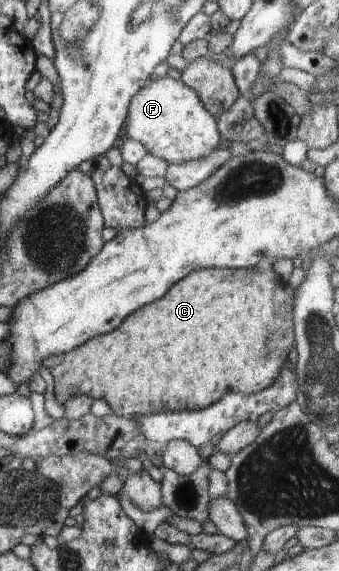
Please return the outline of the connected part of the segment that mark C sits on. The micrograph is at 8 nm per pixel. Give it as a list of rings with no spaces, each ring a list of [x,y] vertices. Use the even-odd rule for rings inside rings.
[[[261,259],[252,268],[204,268],[196,270],[196,272],[192,271],[192,274],[188,274],[178,284],[174,284],[170,288],[170,292],[166,292],[166,296],[162,296],[160,300],[156,300],[152,304],[146,304],[140,310],[132,312],[132,316],[128,316],[114,332],[95,336],[82,346],[78,346],[78,348],[64,354],[48,356],[42,362],[42,365],[50,370],[54,378],[55,400],[59,404],[64,404],[72,396],[86,395],[93,399],[100,398],[110,406],[114,415],[137,418],[156,414],[157,412],[198,411],[212,406],[214,402],[218,402],[226,394],[256,394],[256,392],[272,386],[272,384],[276,383],[276,378],[280,378],[282,368],[284,368],[284,364],[288,360],[288,354],[294,348],[294,318],[291,318],[291,315],[294,308],[294,294],[296,294],[296,289],[285,283],[280,274],[276,273],[272,267],[274,262],[275,259]]]

